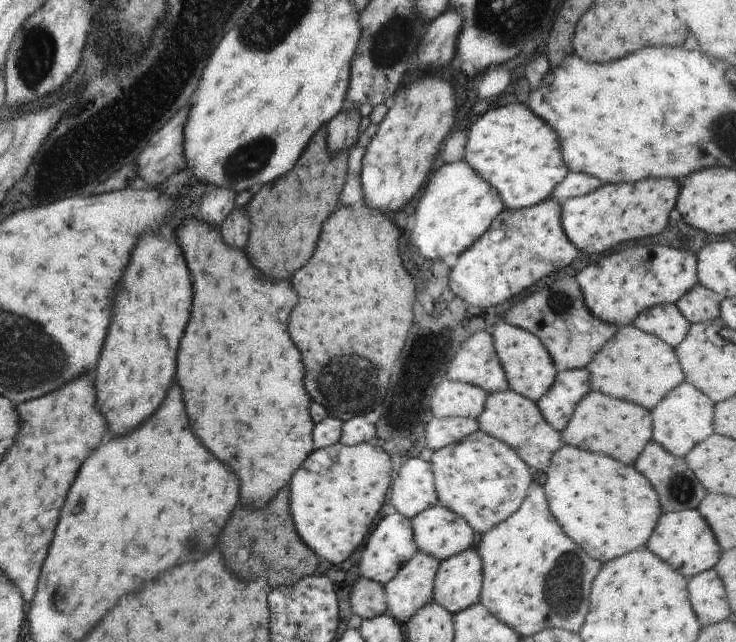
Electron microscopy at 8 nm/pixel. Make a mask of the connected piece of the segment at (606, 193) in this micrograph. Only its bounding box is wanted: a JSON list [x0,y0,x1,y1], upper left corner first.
[561,178,680,252]

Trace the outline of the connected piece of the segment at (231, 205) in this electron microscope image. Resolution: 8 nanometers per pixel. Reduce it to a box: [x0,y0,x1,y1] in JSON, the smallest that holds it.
[199,186,236,228]

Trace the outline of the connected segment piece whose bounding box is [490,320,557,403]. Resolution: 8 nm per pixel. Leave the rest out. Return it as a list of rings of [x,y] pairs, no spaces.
[[[504,320],[496,322],[490,328],[490,333],[494,339],[494,348],[502,363],[502,368],[505,370],[509,389],[536,403],[550,390],[554,380],[556,380],[557,368],[550,353],[534,334],[512,326]]]

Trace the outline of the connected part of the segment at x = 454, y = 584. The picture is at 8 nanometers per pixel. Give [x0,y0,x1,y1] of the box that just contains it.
[433,547,482,614]

